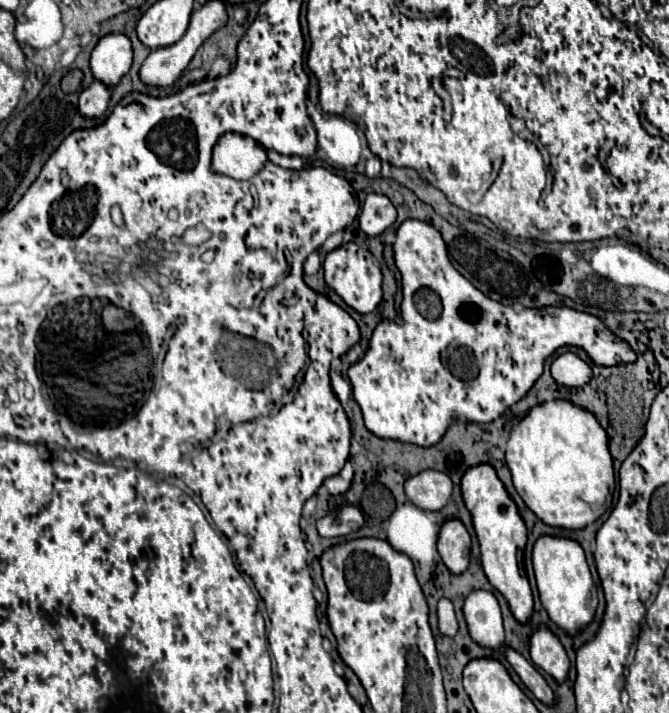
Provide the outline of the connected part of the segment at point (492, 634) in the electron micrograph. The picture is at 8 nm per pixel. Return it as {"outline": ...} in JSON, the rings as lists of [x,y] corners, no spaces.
{"outline":[[[470,592],[464,602],[464,616],[474,642],[490,648],[504,644],[500,606],[490,592]]]}

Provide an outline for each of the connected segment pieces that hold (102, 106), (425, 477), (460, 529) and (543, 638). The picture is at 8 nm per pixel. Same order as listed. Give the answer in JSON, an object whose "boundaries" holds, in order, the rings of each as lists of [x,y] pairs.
{"boundaries":[[[[94,80],[80,94],[80,102],[78,102],[80,114],[86,116],[86,118],[102,116],[106,112],[106,108],[108,108],[110,94],[112,94],[112,88],[104,88],[104,84],[100,84],[100,80]]],[[[418,472],[406,480],[406,496],[422,510],[440,510],[452,494],[452,480],[444,472]]],[[[446,520],[438,534],[438,552],[450,572],[462,574],[470,560],[470,534],[460,520]]],[[[540,624],[530,636],[530,658],[538,668],[542,668],[546,674],[556,678],[558,682],[566,680],[570,660],[558,636],[544,624]]]]}

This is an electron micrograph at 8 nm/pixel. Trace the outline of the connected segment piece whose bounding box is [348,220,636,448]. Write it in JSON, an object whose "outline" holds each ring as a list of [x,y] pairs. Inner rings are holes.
{"outline":[[[404,220],[398,226],[394,262],[402,274],[402,323],[397,320],[380,321],[374,329],[366,356],[348,370],[354,398],[364,414],[364,424],[380,438],[392,438],[428,448],[444,436],[454,418],[466,418],[480,424],[492,422],[532,388],[536,378],[542,374],[544,360],[560,346],[584,348],[588,356],[602,366],[636,360],[632,348],[614,336],[592,314],[566,306],[526,308],[516,312],[510,306],[490,300],[452,266],[440,232],[430,224],[420,220]]]}

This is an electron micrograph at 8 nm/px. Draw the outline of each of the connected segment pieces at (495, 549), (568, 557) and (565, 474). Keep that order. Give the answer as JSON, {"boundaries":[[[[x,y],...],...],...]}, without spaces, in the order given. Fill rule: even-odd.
{"boundaries":[[[[478,464],[476,468],[468,468],[462,476],[462,496],[464,504],[472,514],[474,530],[482,550],[482,568],[490,584],[508,600],[512,614],[518,622],[526,622],[532,616],[532,590],[528,578],[522,578],[518,572],[516,552],[526,546],[526,526],[518,508],[504,484],[496,476],[496,470],[490,464]]],[[[540,536],[532,548],[532,566],[542,606],[560,628],[568,634],[576,634],[592,620],[598,604],[594,596],[594,580],[582,546],[572,538]]],[[[552,400],[536,404],[528,414],[512,428],[506,448],[506,464],[512,472],[514,488],[526,502],[526,506],[546,524],[562,526],[568,530],[580,530],[598,520],[608,510],[608,500],[614,492],[614,466],[608,450],[608,436],[592,412],[576,408],[570,400]]]]}

